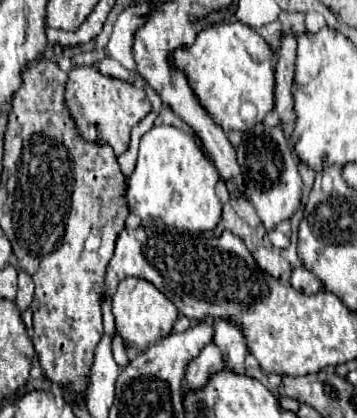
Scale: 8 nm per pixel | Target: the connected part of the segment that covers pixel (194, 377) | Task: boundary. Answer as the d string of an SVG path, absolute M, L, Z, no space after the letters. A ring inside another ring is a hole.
M213 342L207 344L207 348L203 348L203 352L187 366L183 390L187 392L187 388L203 388L203 384L207 384L207 378L223 368L223 364L225 360L221 350Z

